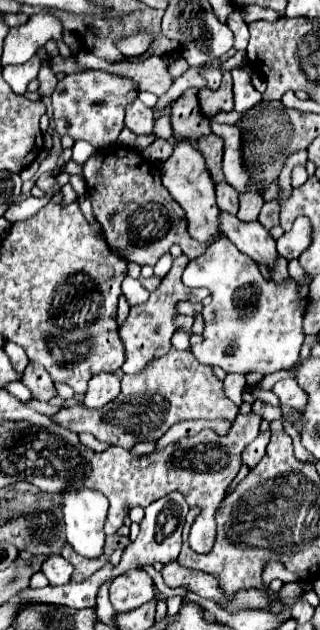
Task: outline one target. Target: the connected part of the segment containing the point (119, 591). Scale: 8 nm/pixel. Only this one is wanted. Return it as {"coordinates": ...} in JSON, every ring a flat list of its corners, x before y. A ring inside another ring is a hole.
{"coordinates":[[132,569,110,583,110,601,116,611,124,613,154,599,154,581,144,569]]}

